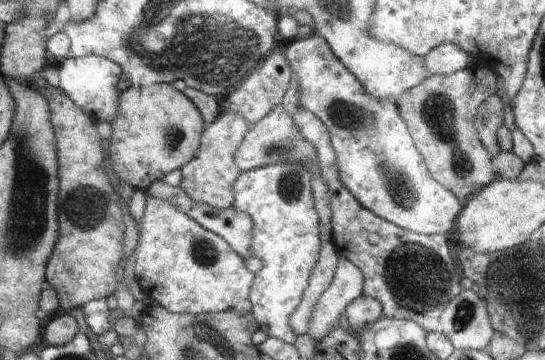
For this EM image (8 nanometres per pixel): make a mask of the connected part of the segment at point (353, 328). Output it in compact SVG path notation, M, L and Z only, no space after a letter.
M365 294L353 300L344 312L349 324L349 332L358 338L358 335L363 332L363 326L373 324L379 316L382 316L382 308L377 298L371 298Z

